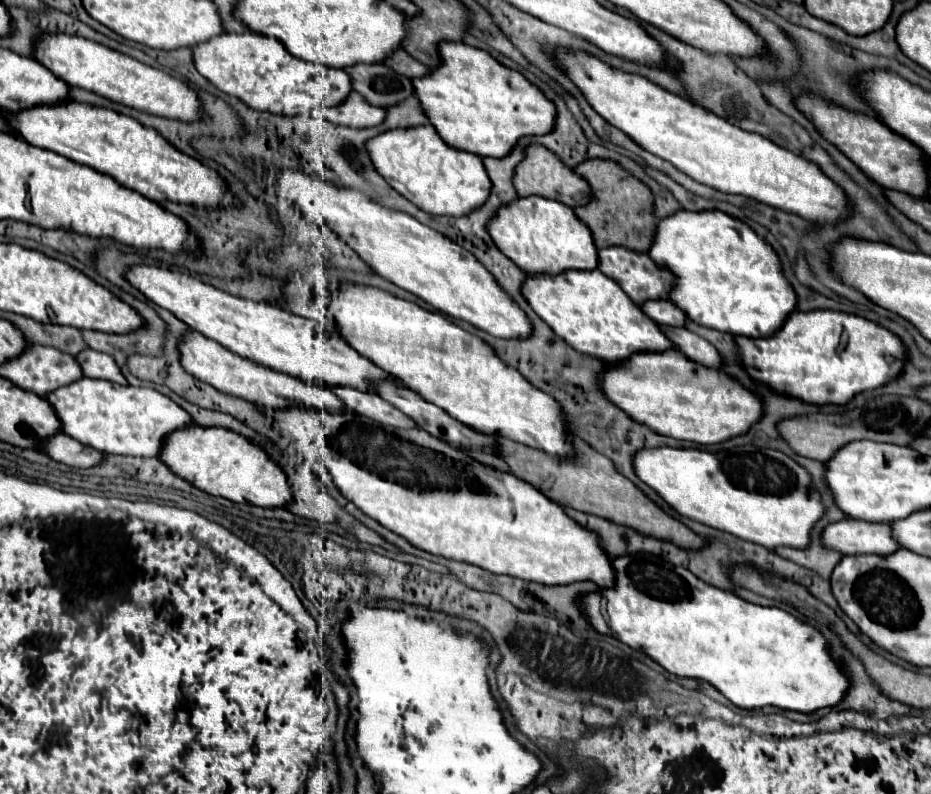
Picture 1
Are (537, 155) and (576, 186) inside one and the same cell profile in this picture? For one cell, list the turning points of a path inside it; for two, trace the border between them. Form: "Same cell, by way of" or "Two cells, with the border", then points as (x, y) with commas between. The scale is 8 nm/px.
Same cell, by way of (557, 168)

